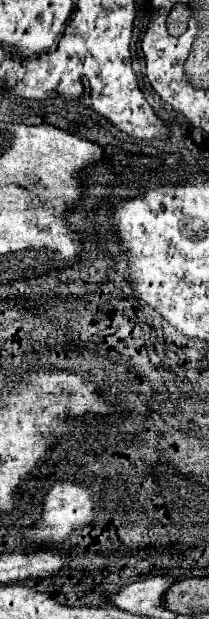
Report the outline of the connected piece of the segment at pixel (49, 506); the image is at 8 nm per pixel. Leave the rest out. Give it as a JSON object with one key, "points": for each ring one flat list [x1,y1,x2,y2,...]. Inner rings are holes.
{"points":[[57,481,43,499,43,513,41,513,43,521,39,521,33,529,25,529,25,537,31,541,63,541,69,535,89,527,93,517,95,517,95,501,91,499,91,491,77,483]]}

